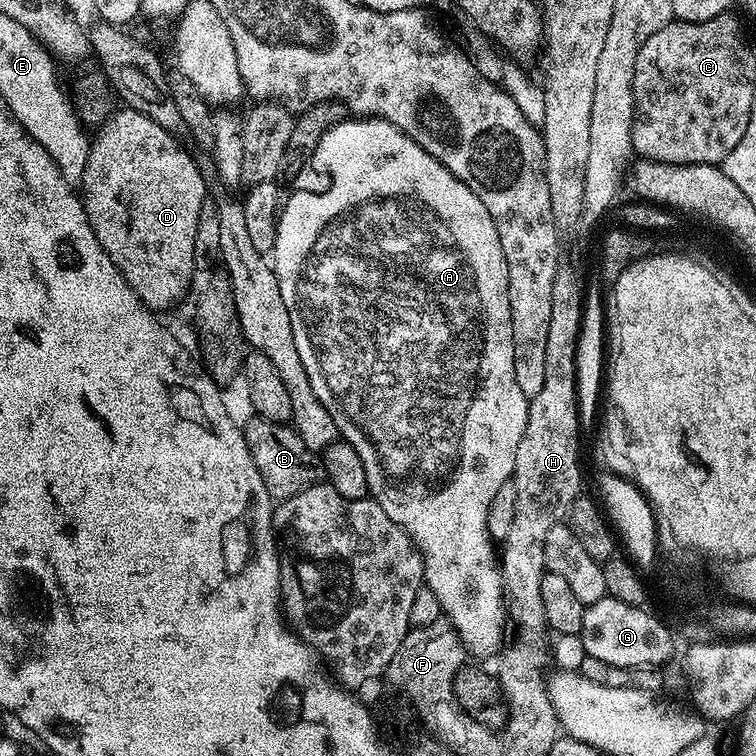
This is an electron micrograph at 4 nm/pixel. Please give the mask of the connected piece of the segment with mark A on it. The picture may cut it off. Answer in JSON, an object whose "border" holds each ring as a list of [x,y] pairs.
{"border":[[[375,118],[343,120],[338,126],[334,126],[334,130],[330,130],[330,134],[326,134],[322,145],[323,156],[325,166],[332,171],[332,185],[325,192],[296,192],[289,200],[287,197],[283,201],[280,219],[276,222],[274,250],[270,253],[270,263],[278,278],[278,290],[282,290],[282,302],[286,302],[286,310],[290,310],[290,326],[294,326],[294,343],[298,346],[298,355],[302,358],[302,366],[306,366],[306,374],[310,374],[310,386],[314,386],[314,394],[320,399],[322,406],[326,406],[326,410],[330,410],[330,418],[334,418],[337,433],[343,439],[348,440],[354,446],[354,450],[358,450],[358,454],[362,458],[362,466],[366,470],[371,499],[375,500],[378,506],[382,506],[382,510],[386,510],[386,514],[391,520],[398,526],[402,526],[402,530],[416,543],[416,549],[424,557],[424,584],[430,590],[434,590],[434,598],[438,598],[440,611],[452,624],[452,631],[460,635],[461,642],[464,643],[465,649],[471,655],[473,652],[476,656],[494,655],[493,657],[495,657],[501,651],[502,645],[500,646],[500,643],[504,640],[506,585],[497,549],[496,552],[492,549],[494,541],[492,535],[488,533],[488,507],[490,502],[494,502],[494,494],[498,494],[498,490],[502,490],[502,486],[512,480],[518,442],[522,442],[522,434],[526,430],[528,421],[529,397],[522,394],[522,389],[518,387],[518,382],[514,378],[514,330],[510,322],[506,254],[502,254],[502,242],[498,238],[494,218],[490,218],[490,210],[486,210],[486,206],[482,206],[478,194],[474,194],[474,190],[470,190],[470,186],[466,186],[454,174],[450,174],[450,170],[446,170],[446,166],[442,166],[442,162],[438,162],[433,156],[426,154],[426,150],[422,150],[422,146],[418,146],[418,142],[414,142],[402,130],[398,130],[398,126],[385,120]]]}

